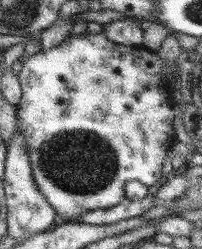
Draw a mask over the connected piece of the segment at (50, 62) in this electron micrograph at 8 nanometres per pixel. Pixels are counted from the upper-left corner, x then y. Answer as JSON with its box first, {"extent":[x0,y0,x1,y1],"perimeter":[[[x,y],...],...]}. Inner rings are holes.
{"extent":[16,33,185,221],"perimeter":[[[85,33],[67,38],[61,45],[48,50],[47,52],[37,52],[31,55],[23,64],[18,74],[20,85],[23,87],[23,98],[16,106],[18,116],[18,129],[25,136],[25,146],[28,147],[27,154],[32,162],[33,178],[36,180],[41,192],[47,196],[51,206],[56,210],[56,214],[62,221],[79,220],[78,216],[82,212],[89,212],[97,208],[111,208],[120,205],[125,199],[125,183],[127,181],[139,181],[145,186],[153,186],[157,184],[163,174],[161,174],[161,164],[169,152],[169,146],[173,146],[175,142],[175,130],[173,130],[173,108],[169,104],[170,78],[173,78],[174,72],[180,72],[185,69],[183,65],[169,66],[164,58],[149,47],[139,46],[123,46],[111,42],[103,36],[103,33]]]}

